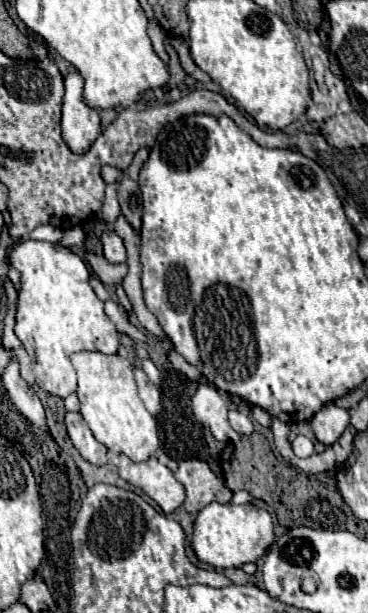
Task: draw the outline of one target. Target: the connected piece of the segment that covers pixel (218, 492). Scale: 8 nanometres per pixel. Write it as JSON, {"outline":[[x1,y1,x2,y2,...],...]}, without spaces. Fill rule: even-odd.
{"outline":[[190,458,178,462,178,470,174,476,186,486,186,502,184,508,190,514,196,514,210,502,230,502,232,492,226,488,224,480,218,478,206,462]]}

